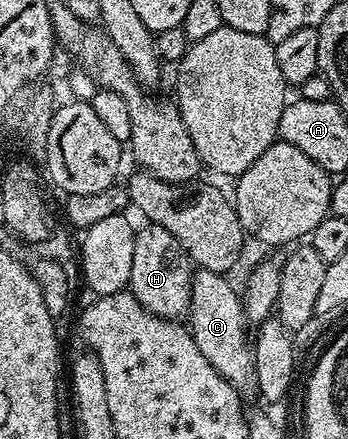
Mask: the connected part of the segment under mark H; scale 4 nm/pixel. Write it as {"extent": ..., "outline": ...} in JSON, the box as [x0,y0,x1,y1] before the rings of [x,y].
{"extent":[128,222,194,320],"outline":[[[146,222],[135,231],[135,254],[131,260],[128,291],[151,313],[164,319],[180,320],[189,310],[194,268],[183,245],[159,225]]]}

